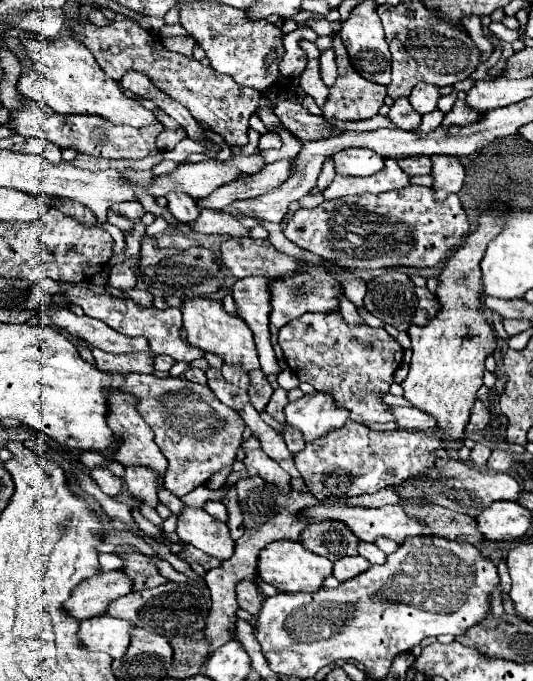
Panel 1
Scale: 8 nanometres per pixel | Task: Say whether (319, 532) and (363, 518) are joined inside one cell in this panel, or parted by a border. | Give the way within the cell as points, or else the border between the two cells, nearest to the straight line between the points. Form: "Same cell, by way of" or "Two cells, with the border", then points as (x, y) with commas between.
Two cells, with the border (309, 524), (327, 520), (342, 521), (342, 523), (348, 525), (348, 527), (358, 536), (360, 542)

